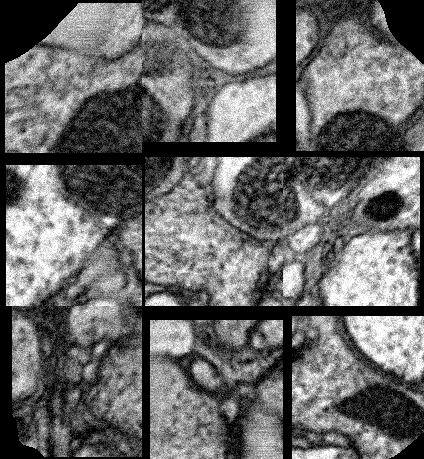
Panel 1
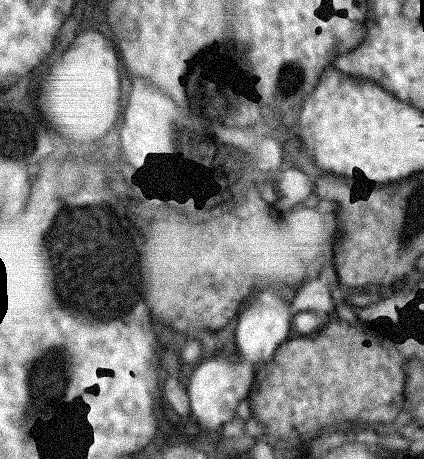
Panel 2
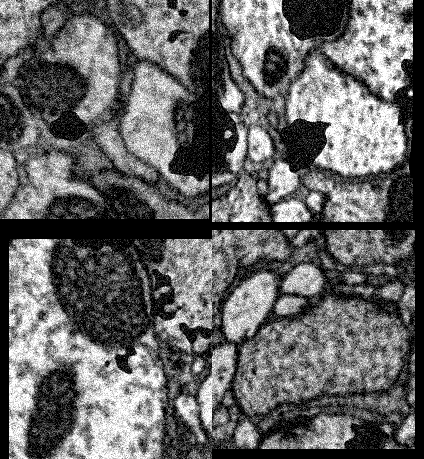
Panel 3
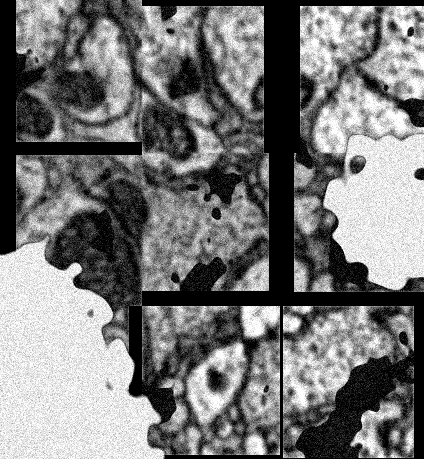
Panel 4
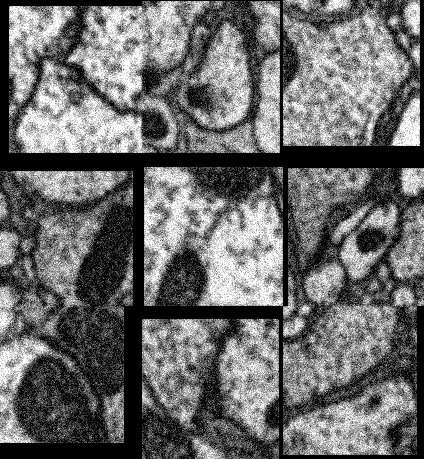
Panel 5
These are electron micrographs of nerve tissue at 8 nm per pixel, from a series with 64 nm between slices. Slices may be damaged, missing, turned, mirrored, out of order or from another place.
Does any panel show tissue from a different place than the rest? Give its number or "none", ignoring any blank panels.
none

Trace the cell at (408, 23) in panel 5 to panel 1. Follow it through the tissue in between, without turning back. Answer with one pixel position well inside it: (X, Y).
(290, 283)

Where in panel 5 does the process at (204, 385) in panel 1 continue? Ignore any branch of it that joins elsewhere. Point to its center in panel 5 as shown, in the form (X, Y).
(292, 328)

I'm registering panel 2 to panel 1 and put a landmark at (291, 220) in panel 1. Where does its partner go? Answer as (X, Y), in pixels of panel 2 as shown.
(249, 158)

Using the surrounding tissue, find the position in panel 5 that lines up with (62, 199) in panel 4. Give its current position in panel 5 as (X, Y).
(28, 334)

